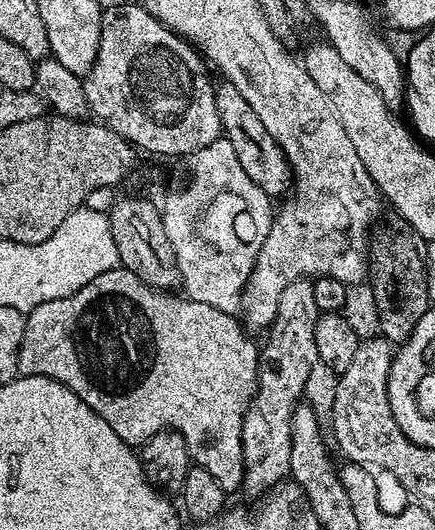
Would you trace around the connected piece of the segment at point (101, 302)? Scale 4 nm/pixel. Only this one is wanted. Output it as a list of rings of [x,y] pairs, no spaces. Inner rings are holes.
[[[118,268],[95,276],[95,280],[91,280],[91,284],[79,288],[79,292],[75,292],[71,296],[63,296],[59,300],[48,300],[46,303],[39,304],[27,314],[25,319],[23,344],[19,348],[19,375],[27,378],[43,376],[71,388],[71,392],[75,392],[75,396],[79,396],[79,400],[83,400],[83,404],[87,404],[87,408],[91,408],[96,414],[103,416],[103,420],[107,420],[107,424],[111,424],[111,428],[115,428],[115,436],[119,436],[119,440],[123,440],[134,448],[139,448],[156,434],[165,431],[179,432],[186,444],[189,445],[190,459],[207,472],[211,472],[211,476],[215,476],[215,480],[219,480],[219,488],[223,488],[227,492],[233,492],[233,490],[237,492],[241,490],[241,481],[245,475],[243,416],[247,412],[247,408],[252,406],[253,397],[257,391],[259,346],[257,342],[255,344],[248,338],[250,335],[247,333],[246,327],[234,315],[223,312],[219,308],[211,308],[211,304],[194,302],[185,296],[176,298],[175,295],[176,293],[156,290],[154,286],[148,286],[146,282],[139,280],[139,276],[135,276],[135,272]]]

